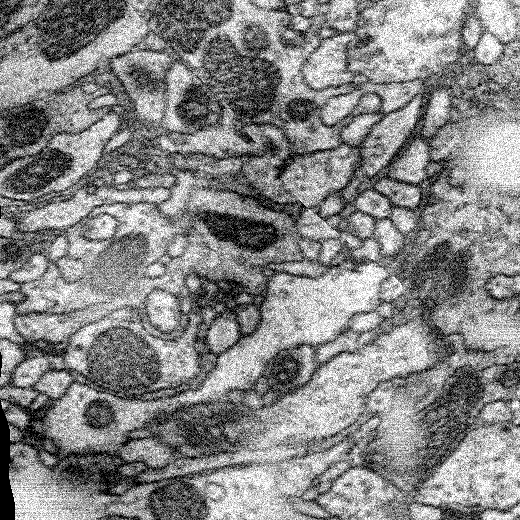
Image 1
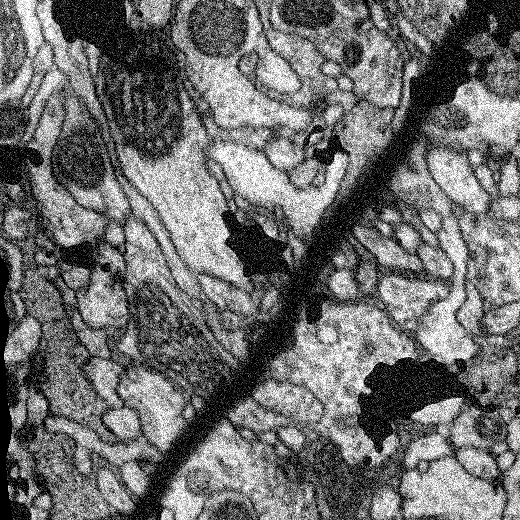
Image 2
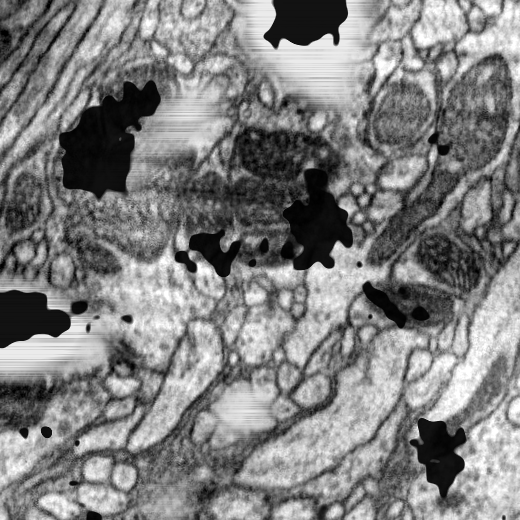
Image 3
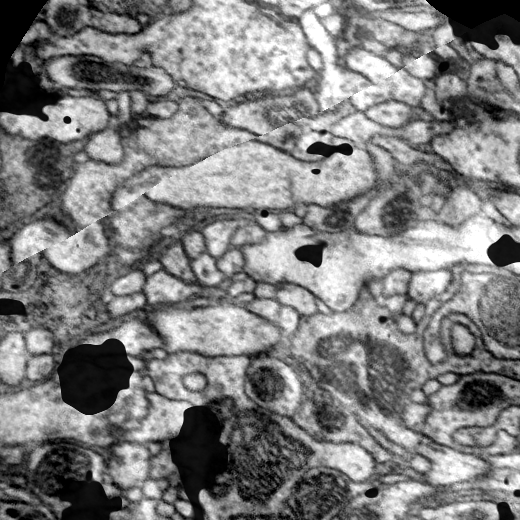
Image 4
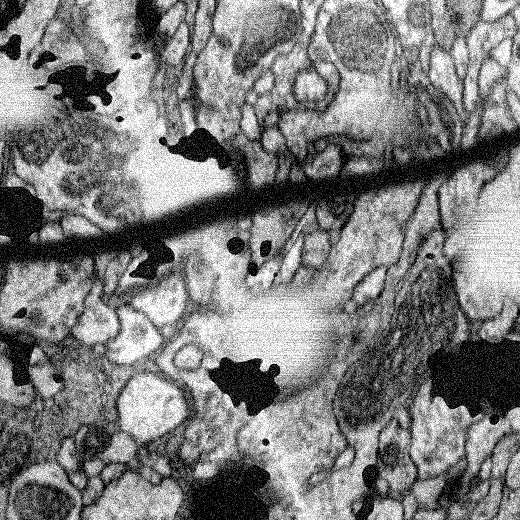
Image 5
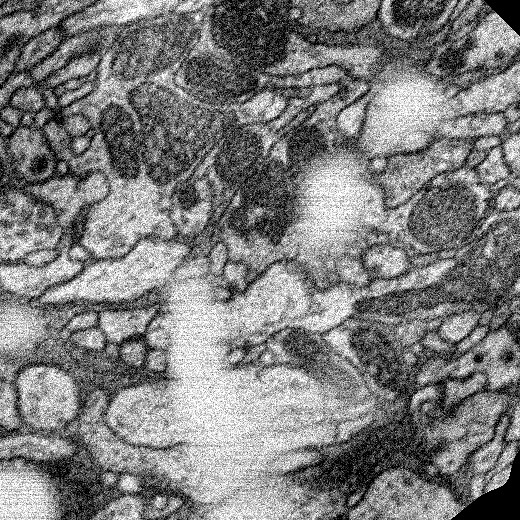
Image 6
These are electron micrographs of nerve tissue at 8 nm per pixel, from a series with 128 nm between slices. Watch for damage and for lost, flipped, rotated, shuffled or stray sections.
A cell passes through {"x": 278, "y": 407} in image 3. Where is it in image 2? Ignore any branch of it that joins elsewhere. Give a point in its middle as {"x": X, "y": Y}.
{"x": 345, "y": 288}

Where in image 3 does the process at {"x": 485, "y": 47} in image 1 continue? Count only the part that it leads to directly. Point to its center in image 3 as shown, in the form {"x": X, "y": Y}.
{"x": 123, "y": 477}

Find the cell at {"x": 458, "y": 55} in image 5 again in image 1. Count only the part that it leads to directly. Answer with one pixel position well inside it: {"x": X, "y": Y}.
{"x": 124, "y": 470}

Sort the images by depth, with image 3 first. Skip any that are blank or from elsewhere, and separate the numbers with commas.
3, 6, 4, 1, 5, 2

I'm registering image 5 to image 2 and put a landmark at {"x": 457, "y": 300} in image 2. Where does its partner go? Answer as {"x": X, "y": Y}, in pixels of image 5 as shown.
{"x": 100, "y": 300}

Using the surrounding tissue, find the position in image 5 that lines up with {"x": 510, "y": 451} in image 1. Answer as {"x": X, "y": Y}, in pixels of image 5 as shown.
{"x": 431, "y": 440}

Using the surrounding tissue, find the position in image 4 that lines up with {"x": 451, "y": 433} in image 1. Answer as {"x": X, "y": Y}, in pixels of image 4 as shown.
{"x": 240, "y": 102}

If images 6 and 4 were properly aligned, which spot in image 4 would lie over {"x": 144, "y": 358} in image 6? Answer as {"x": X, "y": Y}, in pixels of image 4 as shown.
{"x": 187, "y": 238}

